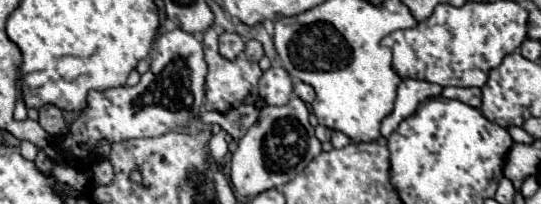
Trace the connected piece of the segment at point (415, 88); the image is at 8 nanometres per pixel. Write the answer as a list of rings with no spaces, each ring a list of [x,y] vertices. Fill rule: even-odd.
[[[403,79],[399,89],[397,89],[397,99],[395,99],[395,109],[389,117],[385,117],[385,121],[381,123],[381,135],[387,139],[397,125],[409,117],[411,113],[415,113],[417,105],[425,99],[433,99],[439,97],[443,91],[441,85],[429,83],[429,81],[419,81],[419,79]]]

